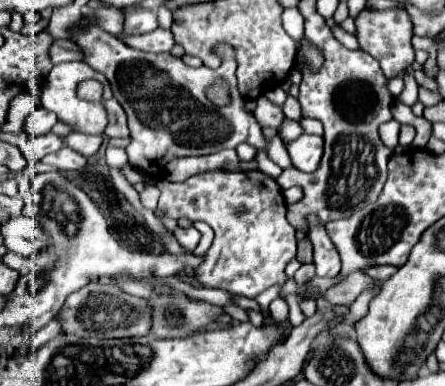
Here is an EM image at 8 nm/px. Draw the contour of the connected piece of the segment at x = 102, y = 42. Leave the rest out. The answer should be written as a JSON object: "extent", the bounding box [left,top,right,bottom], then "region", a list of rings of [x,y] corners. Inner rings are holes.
{"extent":[72,17,292,177],"region":[[[82,17],[72,31],[74,43],[82,49],[84,61],[106,75],[112,85],[114,97],[120,101],[128,115],[128,127],[132,143],[126,147],[128,163],[154,177],[164,173],[166,161],[192,155],[210,155],[220,149],[236,149],[240,143],[250,143],[256,149],[264,149],[268,157],[282,169],[292,167],[286,145],[278,135],[266,139],[262,135],[260,123],[252,113],[244,109],[244,99],[236,87],[236,57],[234,47],[217,44],[213,51],[223,57],[218,69],[198,67],[192,69],[184,65],[180,57],[170,53],[144,53],[128,47],[118,37],[100,29],[92,17]],[[226,81],[230,93],[230,105],[218,107],[208,97],[206,91],[212,83]]]}

